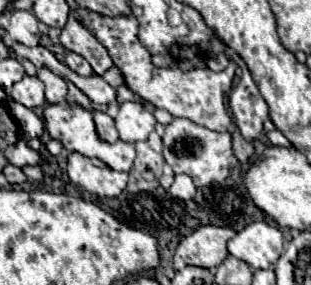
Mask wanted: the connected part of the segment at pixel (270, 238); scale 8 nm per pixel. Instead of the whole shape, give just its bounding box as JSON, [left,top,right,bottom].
[228,222,282,268]

